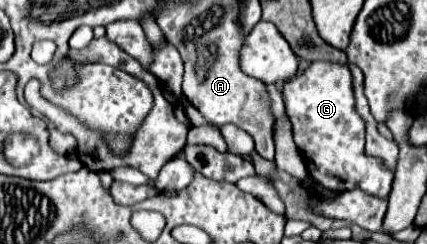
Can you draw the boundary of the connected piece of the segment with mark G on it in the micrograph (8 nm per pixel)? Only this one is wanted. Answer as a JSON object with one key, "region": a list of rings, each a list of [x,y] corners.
{"region":[[[314,62],[300,76],[286,82],[282,88],[282,94],[284,94],[286,112],[292,122],[294,141],[300,148],[302,157],[305,158],[308,172],[314,182],[318,182],[324,188],[330,188],[334,192],[362,188],[374,196],[388,196],[390,194],[394,172],[384,166],[382,158],[374,158],[364,152],[366,124],[354,106],[354,102],[356,102],[354,100],[354,86],[352,86],[352,74],[350,74],[348,66],[334,64],[334,62]]]}

